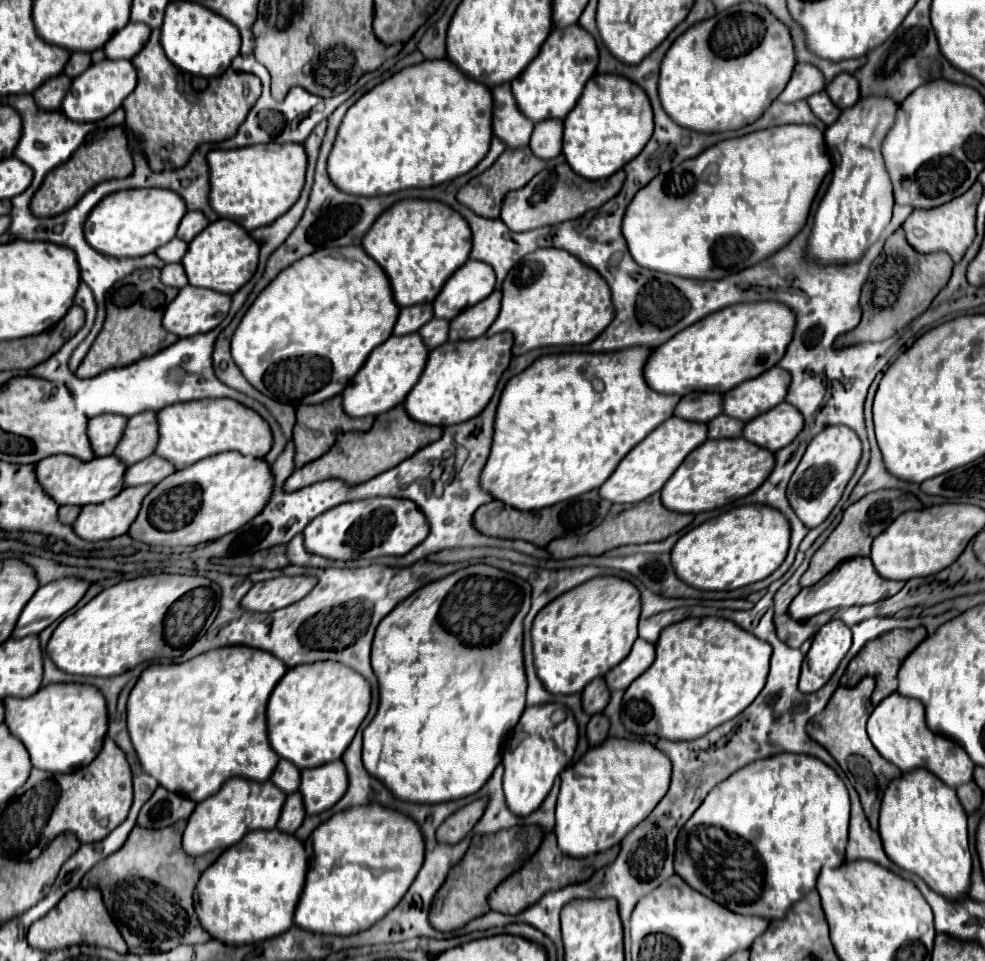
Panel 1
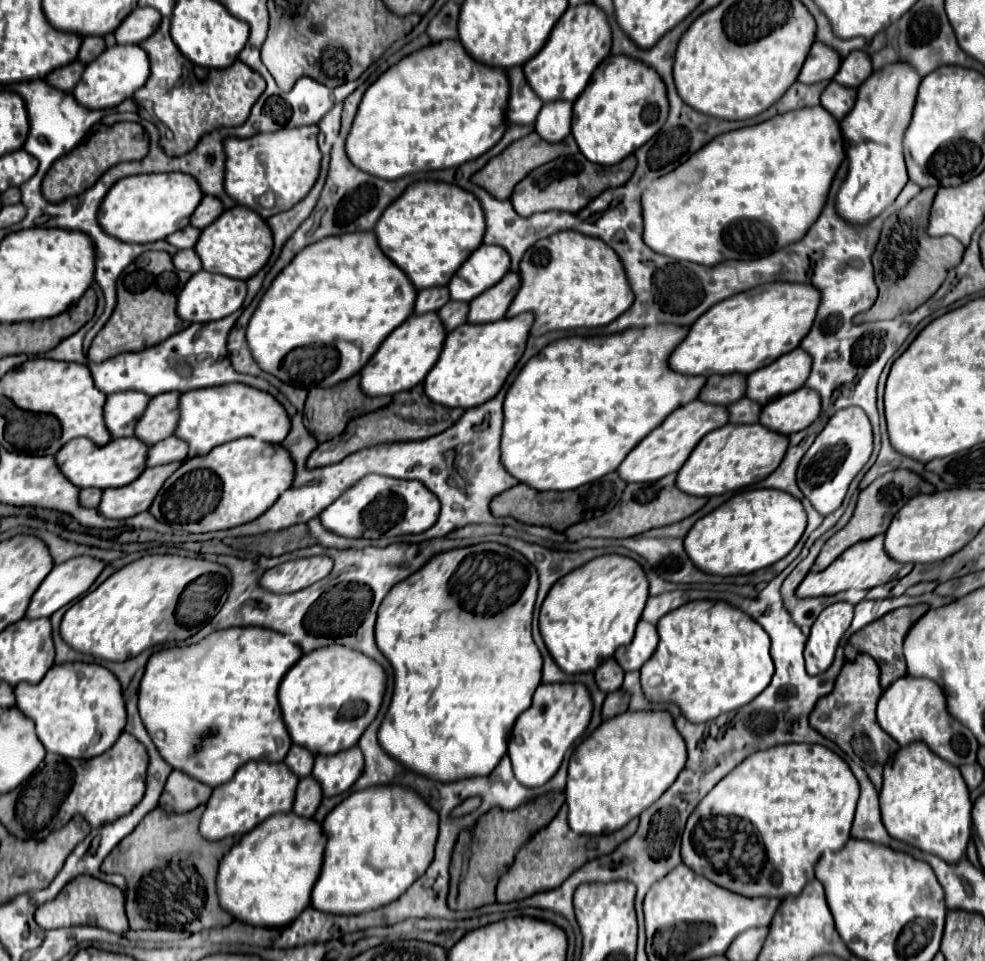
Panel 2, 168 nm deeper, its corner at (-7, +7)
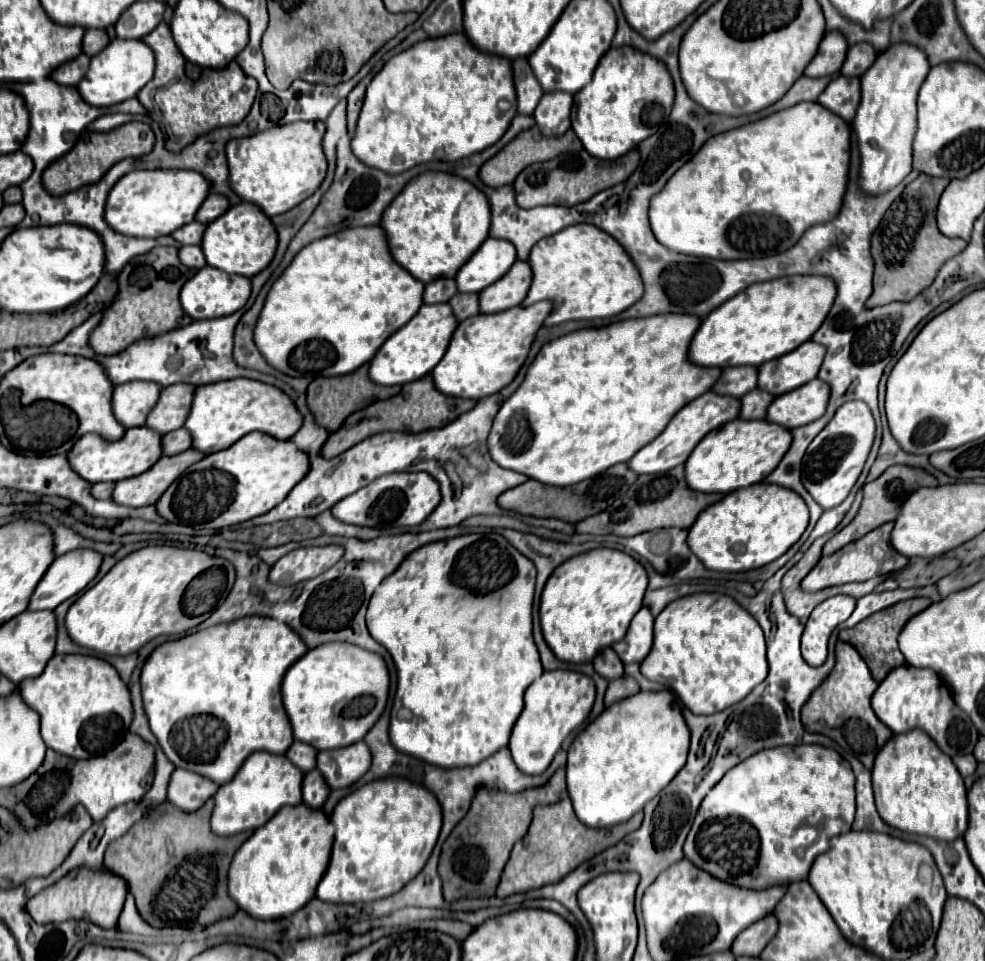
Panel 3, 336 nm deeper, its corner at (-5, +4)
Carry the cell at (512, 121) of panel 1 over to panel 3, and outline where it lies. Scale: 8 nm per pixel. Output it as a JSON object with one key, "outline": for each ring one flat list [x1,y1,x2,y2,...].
{"outline":[[527,59,513,61,513,75,515,75,515,89,517,89,517,111,521,115,531,115,543,97,541,87,537,87,537,79,533,79,533,69,529,67]]}

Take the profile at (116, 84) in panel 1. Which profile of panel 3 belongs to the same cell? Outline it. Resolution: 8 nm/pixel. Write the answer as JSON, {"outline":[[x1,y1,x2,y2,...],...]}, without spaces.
{"outline":[[113,39,99,55,91,57,89,71,85,79,77,85,81,97,95,107,109,107,121,101,127,101,131,97,137,97,137,93,153,79,155,73,155,55,149,45,137,39]]}

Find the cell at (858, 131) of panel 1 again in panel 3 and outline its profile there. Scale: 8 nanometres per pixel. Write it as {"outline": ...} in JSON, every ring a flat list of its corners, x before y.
{"outline":[[893,43,865,75,861,77,861,105,853,119,861,151,859,185,869,195,885,193,897,187,909,173,913,161,913,135,917,133,917,93,929,73,929,61,919,47,911,43]]}

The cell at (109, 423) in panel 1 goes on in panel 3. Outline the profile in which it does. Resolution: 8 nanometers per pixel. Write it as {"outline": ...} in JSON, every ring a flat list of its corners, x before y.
{"outline":[[125,383,117,385,113,393,113,413,119,423,129,427,145,425,149,411,159,401,161,387,157,383]]}

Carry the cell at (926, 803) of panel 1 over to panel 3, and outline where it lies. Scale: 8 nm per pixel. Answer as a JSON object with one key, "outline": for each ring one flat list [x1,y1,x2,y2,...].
{"outline":[[923,731,893,735,877,753,871,773,877,811,891,827,907,833,931,835,941,841,953,841,965,833,969,813,963,777,951,757]]}

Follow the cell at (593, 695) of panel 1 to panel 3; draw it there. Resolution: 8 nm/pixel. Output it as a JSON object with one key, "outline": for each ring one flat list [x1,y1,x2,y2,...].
{"outline":[[605,647,603,651,599,651,597,659,593,659,593,665,595,665,595,671,601,677,605,677,607,681,617,679,617,677,623,675,623,663,611,647]]}

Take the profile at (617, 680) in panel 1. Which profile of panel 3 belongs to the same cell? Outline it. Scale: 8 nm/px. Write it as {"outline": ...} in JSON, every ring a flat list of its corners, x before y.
{"outline":[[641,607,641,611,637,611,625,639,613,645,623,663,641,663,647,657,653,645,653,621,655,617,647,607]]}

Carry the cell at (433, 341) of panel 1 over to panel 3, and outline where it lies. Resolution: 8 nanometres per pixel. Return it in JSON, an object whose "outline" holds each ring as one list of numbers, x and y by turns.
{"outline":[[457,293,457,295,453,295,449,305,453,307,455,317,459,321,463,321,463,319,479,313,479,295,477,293]]}

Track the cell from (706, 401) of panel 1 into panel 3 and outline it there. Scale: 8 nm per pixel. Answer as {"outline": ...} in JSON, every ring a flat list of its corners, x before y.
{"outline":[[725,367,713,391,719,395,743,397,757,387,757,367]]}

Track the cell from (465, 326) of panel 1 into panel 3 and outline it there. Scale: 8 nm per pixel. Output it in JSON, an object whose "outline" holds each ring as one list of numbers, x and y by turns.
{"outline":[[515,261,511,271,505,273,503,279,497,279,497,283,485,287,485,291,479,293,481,311,499,313,509,307,521,305,531,287,531,279,533,271,529,267,529,261]]}

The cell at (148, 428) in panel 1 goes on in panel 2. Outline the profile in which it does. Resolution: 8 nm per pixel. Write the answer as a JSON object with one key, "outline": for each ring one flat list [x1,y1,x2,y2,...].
{"outline":[[167,392,153,396,147,404,147,410,139,418,135,426,135,436,145,442,147,446,153,446,165,438,169,438,175,432,177,420,179,420,179,392]]}

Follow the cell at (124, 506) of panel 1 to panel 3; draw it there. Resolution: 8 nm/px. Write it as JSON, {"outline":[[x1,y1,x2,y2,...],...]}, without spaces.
{"outline":[[193,447,189,451,183,451,181,455,173,455,173,457,165,455,143,475,117,483,115,491,113,491,113,501,117,501,119,505,129,505,129,507,155,505,157,499,163,495,163,491,187,467,201,461,203,457,205,457,205,453,197,451]]}

